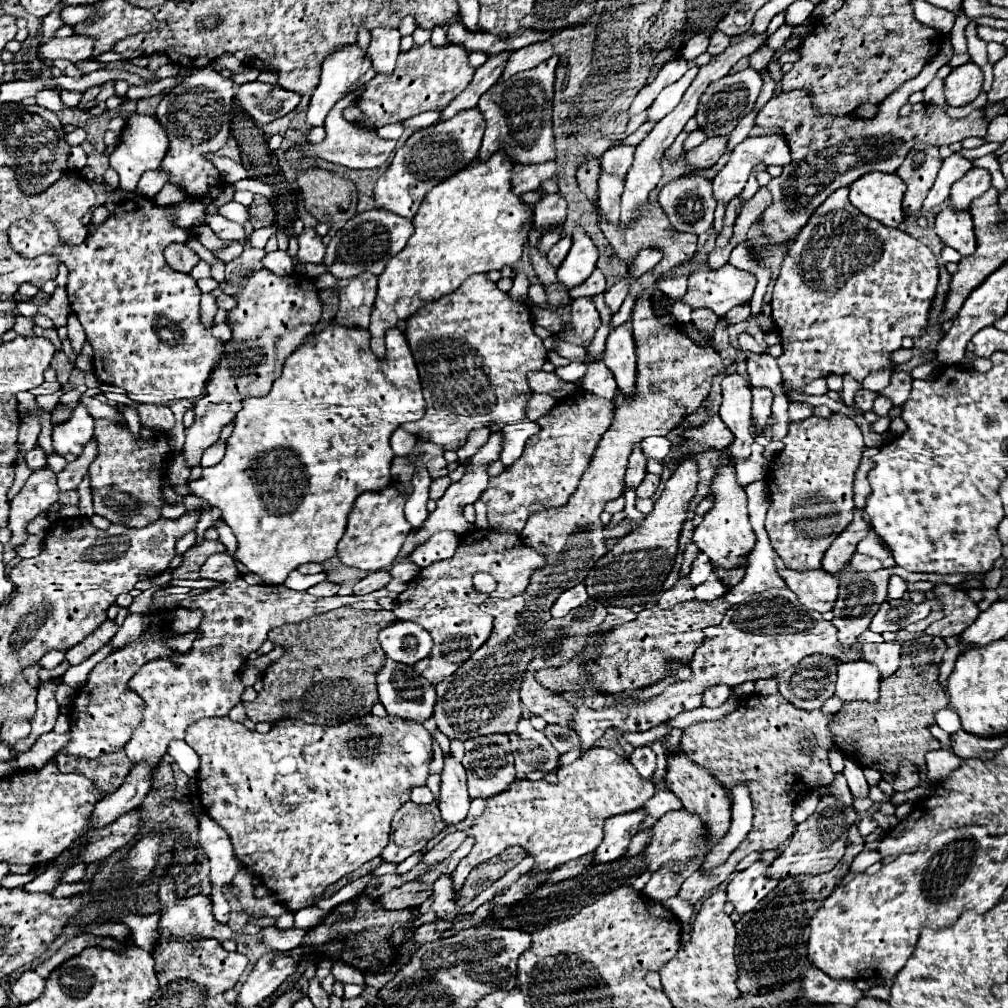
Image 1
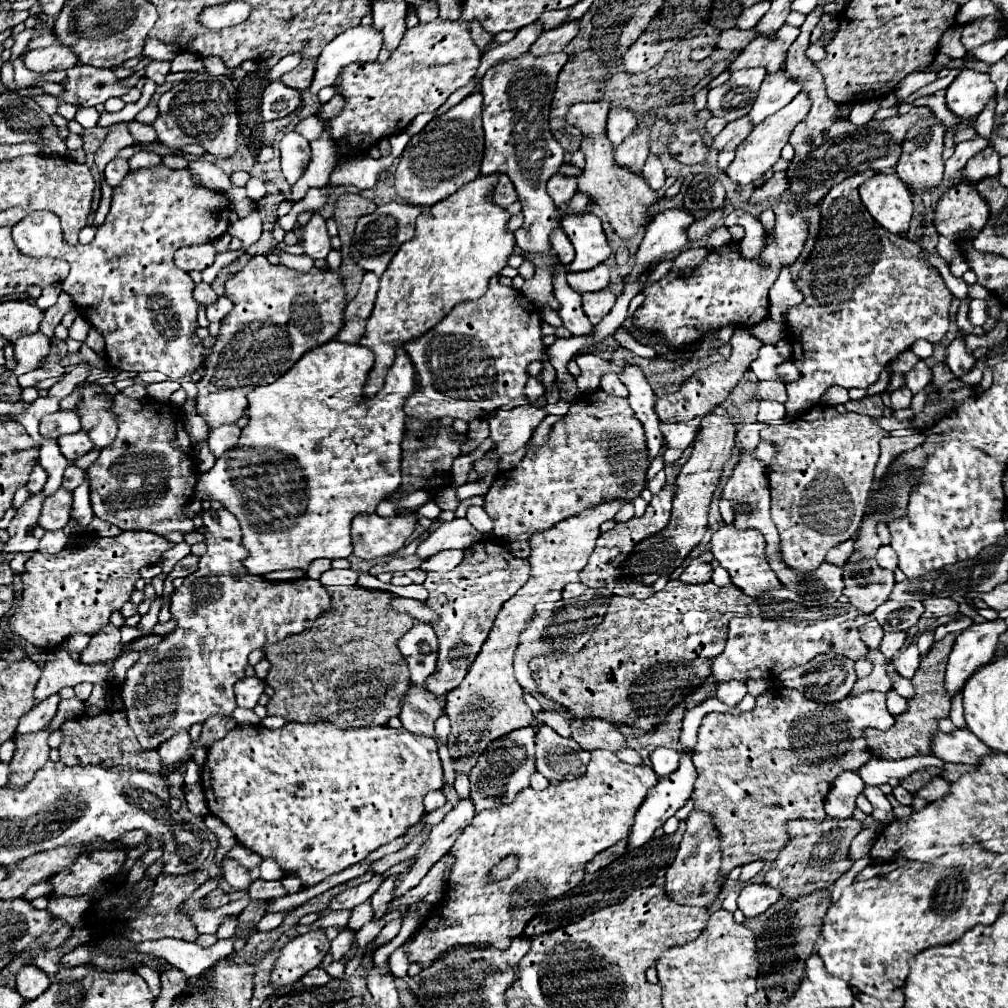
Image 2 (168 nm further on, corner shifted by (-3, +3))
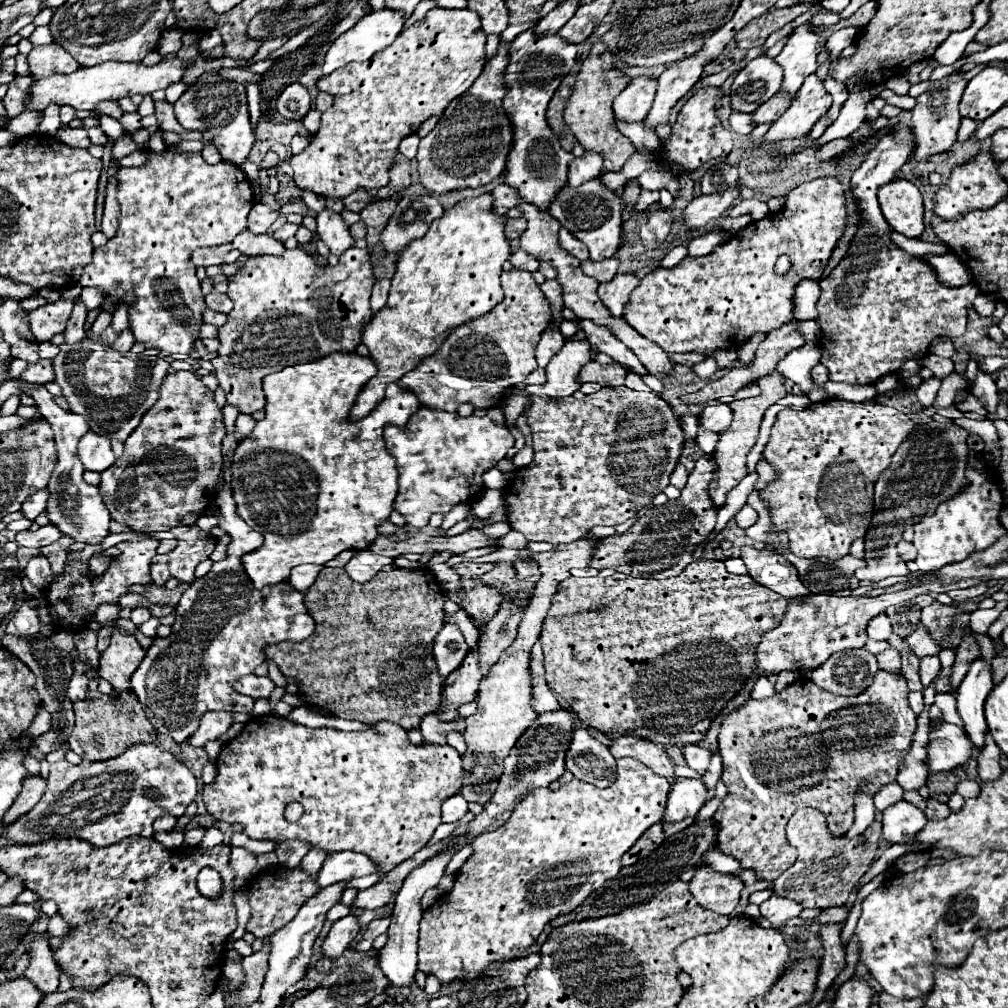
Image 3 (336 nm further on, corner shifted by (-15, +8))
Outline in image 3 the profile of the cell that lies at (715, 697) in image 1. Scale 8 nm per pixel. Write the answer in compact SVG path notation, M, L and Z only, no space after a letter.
M756 678L754 680L754 686L750 690L750 698L766 698L766 696L772 696L774 694L774 684L768 682L768 678Z

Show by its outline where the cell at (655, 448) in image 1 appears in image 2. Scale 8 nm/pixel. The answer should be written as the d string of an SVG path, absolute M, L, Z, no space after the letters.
M662 423L662 433L664 433L664 443L666 447L680 447L686 449L692 445L700 431L700 423Z

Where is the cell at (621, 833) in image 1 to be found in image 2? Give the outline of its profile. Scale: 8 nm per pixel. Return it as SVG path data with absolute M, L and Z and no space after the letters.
M680 751L680 755L682 755L682 759L680 759L678 771L674 771L672 775L662 777L658 781L658 785L648 793L648 797L642 803L642 807L638 809L634 825L632 825L630 835L628 835L628 841L630 841L628 849L636 849L636 847L642 847L644 843L648 843L654 837L654 831L660 829L666 823L666 819L676 815L676 811L680 807L684 807L686 801L690 799L690 795L694 791L694 781L696 781L696 767L692 765L692 759L690 759L690 755L686 751Z

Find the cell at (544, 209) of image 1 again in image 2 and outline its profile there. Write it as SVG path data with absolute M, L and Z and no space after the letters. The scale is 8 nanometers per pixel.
M556 173L550 181L548 181L548 193L552 197L552 201L556 203L558 209L562 209L578 191L576 187L576 177L568 177L562 173Z

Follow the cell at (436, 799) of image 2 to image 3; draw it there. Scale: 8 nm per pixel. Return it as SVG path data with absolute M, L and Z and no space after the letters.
M454 794L444 800L442 804L442 822L454 822L460 820L468 812L468 802L462 794Z

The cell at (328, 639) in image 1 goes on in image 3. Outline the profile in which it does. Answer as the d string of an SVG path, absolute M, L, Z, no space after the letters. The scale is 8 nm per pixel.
M322 568L316 582L308 588L306 592L306 608L308 612L312 614L314 622L316 622L316 630L312 634L312 638L306 638L304 642L280 642L280 644L274 644L274 646L268 646L266 648L266 658L274 660L280 668L280 672L288 678L292 678L296 684L298 684L298 692L302 694L302 700L308 704L308 706L314 706L318 710L324 710L324 712L330 712L332 716L338 716L338 718L344 718L344 720L358 720L358 722L364 722L364 724L374 724L378 720L390 720L398 726L402 726L404 730L410 730L410 728L418 728L420 724L420 718L428 712L436 712L438 710L438 704L440 704L440 692L442 692L442 684L444 680L438 676L438 670L436 670L436 664L432 662L432 642L434 642L434 636L438 634L440 626L444 624L442 622L442 616L444 616L444 610L442 610L442 590L440 586L436 584L436 578L432 576L432 572L428 570L404 570L404 568L394 568L390 572L378 572L370 582L354 582L352 578L348 578L348 574L344 572L344 568Z

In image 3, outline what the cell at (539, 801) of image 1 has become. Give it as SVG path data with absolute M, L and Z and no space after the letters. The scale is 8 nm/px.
M618 758L616 766L620 766L618 770L618 778L608 786L608 788L596 788L588 782L580 782L580 780L572 780L564 786L560 786L558 790L550 790L550 788L536 788L532 790L532 794L528 794L524 800L520 800L512 812L512 816L506 820L504 826L496 828L494 832L484 832L478 834L470 846L472 846L472 854L466 860L466 864L458 870L456 874L456 882L454 882L454 890L450 894L444 894L436 900L436 904L432 908L428 908L422 916L420 922L420 940L418 940L418 970L426 972L426 974L434 974L442 984L454 982L458 980L462 970L474 970L476 974L480 974L480 970L484 970L490 962L494 960L512 960L524 954L524 950L528 946L532 946L536 942L536 938L540 936L542 928L556 918L558 914L566 914L572 912L578 904L584 902L584 898L592 892L592 890L570 890L576 886L582 886L584 882L592 884L594 890L598 890L608 878L616 878L616 872L620 872L620 858L622 854L636 842L636 838L640 838L640 834L644 834L644 830L648 830L652 824L660 822L662 812L664 812L664 802L670 790L670 782L664 780L664 776L652 772L648 766L644 766L642 762L636 762L634 758Z

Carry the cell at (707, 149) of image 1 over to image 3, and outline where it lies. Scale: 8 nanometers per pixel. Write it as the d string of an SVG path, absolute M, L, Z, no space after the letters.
M780 92L774 94L768 102L764 102L764 106L760 106L760 110L756 110L752 114L754 124L760 126L760 124L772 124L772 122L776 122L784 114L784 110L788 106L790 106L790 98L780 98Z

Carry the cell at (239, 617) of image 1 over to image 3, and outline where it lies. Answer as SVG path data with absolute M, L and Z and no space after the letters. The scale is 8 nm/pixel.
M226 484L216 494L216 506L220 508L218 528L228 532L230 542L226 548L226 558L212 564L210 572L202 578L196 578L186 592L182 594L176 606L176 622L172 626L172 634L166 638L154 640L148 648L144 660L132 674L132 690L138 696L144 712L150 714L150 722L160 734L168 734L174 742L182 744L198 726L198 720L210 710L226 710L226 712L244 712L250 714L254 706L254 698L244 696L234 690L234 684L240 676L252 674L256 666L264 660L264 648L268 644L278 644L284 640L302 642L314 632L314 618L310 616L304 604L304 592L290 586L290 582L278 582L272 586L264 586L256 590L242 568L242 556L264 544L264 538L252 530L236 512L236 504L232 492Z

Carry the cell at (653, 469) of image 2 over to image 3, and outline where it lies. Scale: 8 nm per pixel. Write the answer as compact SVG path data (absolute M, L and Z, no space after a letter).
M686 414L680 418L680 426L682 426L682 432L686 438L694 438L696 432L698 432L698 418L694 414Z

